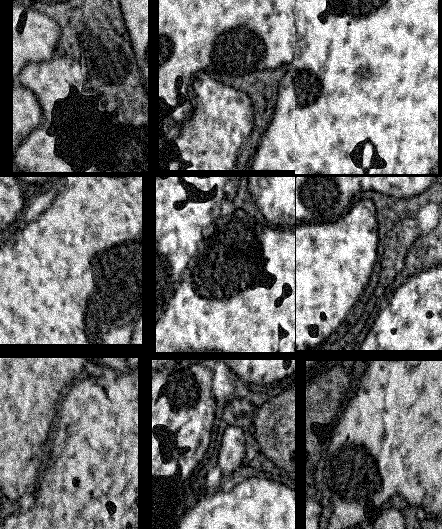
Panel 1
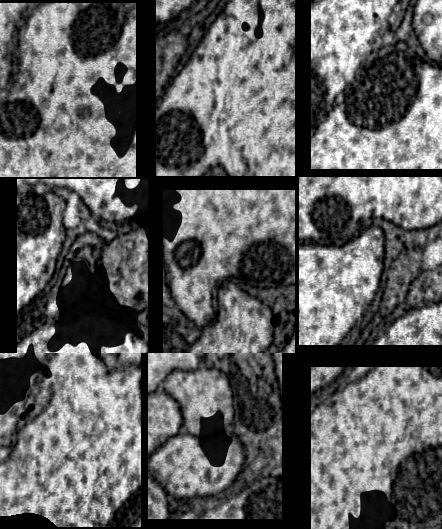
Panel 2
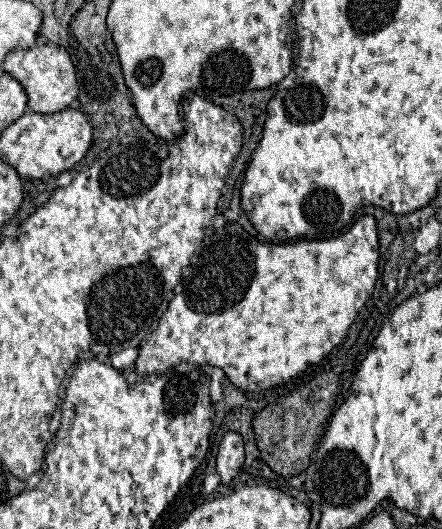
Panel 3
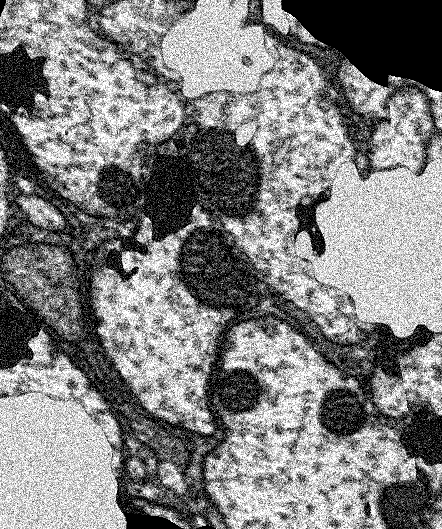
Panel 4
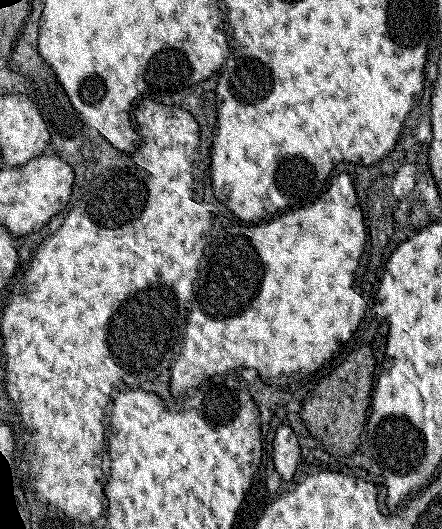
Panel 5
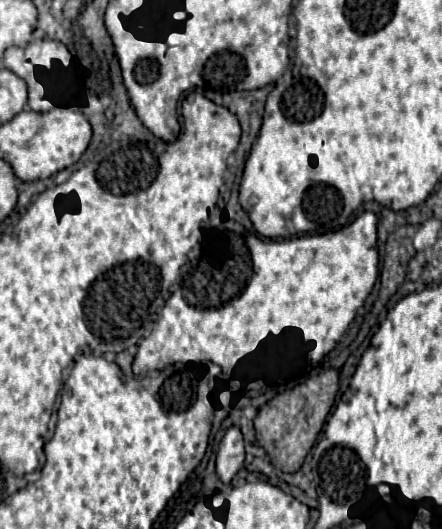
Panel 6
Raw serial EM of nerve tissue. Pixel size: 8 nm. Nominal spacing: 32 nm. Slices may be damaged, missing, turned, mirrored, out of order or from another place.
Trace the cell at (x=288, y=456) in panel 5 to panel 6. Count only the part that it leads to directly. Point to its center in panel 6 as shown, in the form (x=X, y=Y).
(x=230, y=458)

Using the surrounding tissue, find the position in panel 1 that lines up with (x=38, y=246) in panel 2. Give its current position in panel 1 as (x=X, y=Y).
(x=190, y=418)

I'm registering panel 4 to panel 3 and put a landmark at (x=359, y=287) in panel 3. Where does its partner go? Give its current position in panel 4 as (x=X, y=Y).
(x=150, y=395)

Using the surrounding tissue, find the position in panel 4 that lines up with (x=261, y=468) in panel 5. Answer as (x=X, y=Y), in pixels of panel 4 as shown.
(x=44, y=184)

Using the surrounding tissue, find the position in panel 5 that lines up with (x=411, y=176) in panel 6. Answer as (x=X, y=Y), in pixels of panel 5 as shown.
(x=374, y=127)

